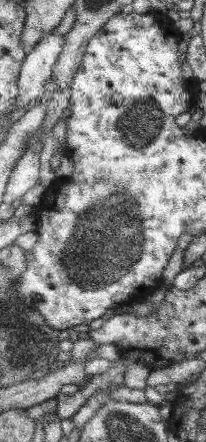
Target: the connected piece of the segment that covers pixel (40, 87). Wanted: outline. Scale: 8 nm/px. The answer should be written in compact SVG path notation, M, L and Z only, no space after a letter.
M50 33L27 53L19 78L18 109L34 104L44 93L44 83L52 77L52 67L64 45L64 37Z

